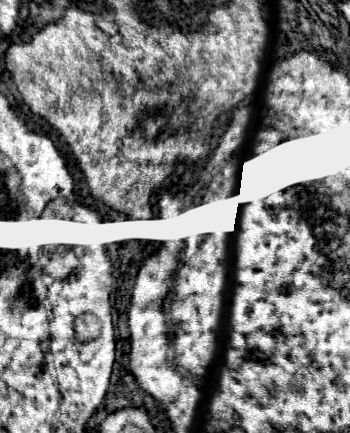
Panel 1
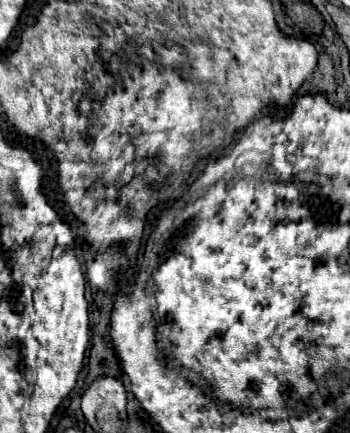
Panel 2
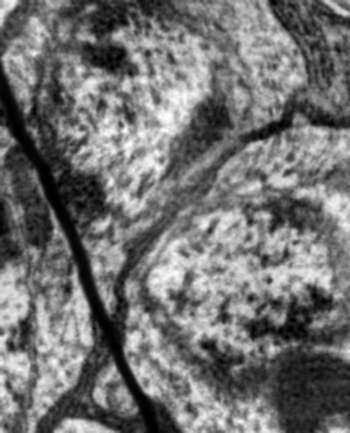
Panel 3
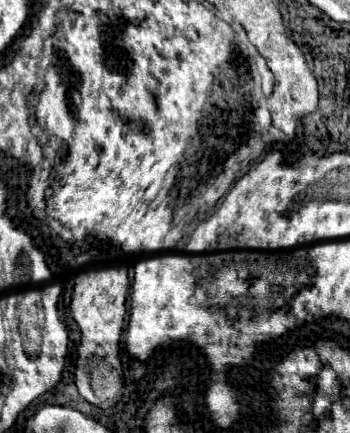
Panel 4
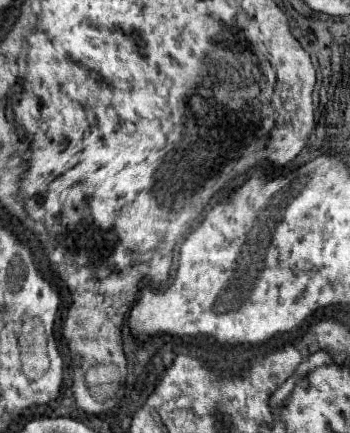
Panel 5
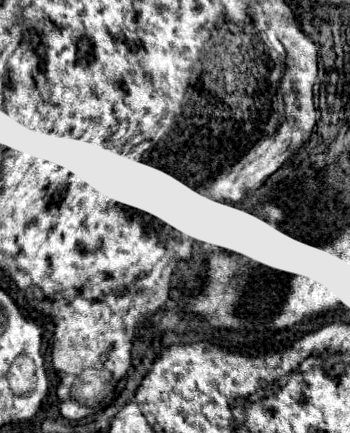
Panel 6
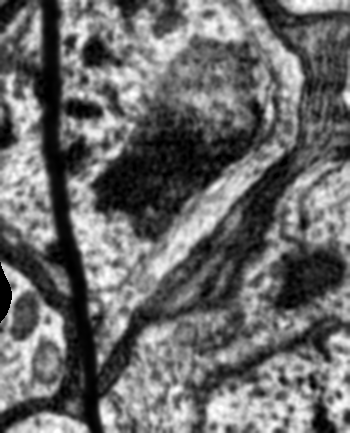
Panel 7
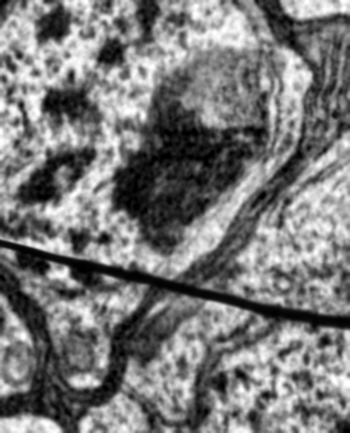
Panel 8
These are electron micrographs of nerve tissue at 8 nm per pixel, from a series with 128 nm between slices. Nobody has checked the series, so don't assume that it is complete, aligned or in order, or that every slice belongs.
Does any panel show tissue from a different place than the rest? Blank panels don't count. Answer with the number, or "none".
none

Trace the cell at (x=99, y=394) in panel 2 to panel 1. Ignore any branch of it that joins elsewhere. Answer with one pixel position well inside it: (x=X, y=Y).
(x=126, y=423)

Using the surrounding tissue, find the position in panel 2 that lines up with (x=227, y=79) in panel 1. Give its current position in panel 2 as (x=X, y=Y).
(x=208, y=94)

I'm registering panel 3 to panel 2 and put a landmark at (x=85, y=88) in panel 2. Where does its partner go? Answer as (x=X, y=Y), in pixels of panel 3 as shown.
(x=73, y=94)

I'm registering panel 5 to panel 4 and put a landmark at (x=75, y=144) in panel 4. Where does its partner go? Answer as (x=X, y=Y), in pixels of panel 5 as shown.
(x=71, y=128)

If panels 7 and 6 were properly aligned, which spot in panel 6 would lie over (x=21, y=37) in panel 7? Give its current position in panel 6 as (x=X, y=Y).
(x=12, y=15)

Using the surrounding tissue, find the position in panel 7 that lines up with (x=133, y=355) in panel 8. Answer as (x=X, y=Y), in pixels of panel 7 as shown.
(x=114, y=368)

